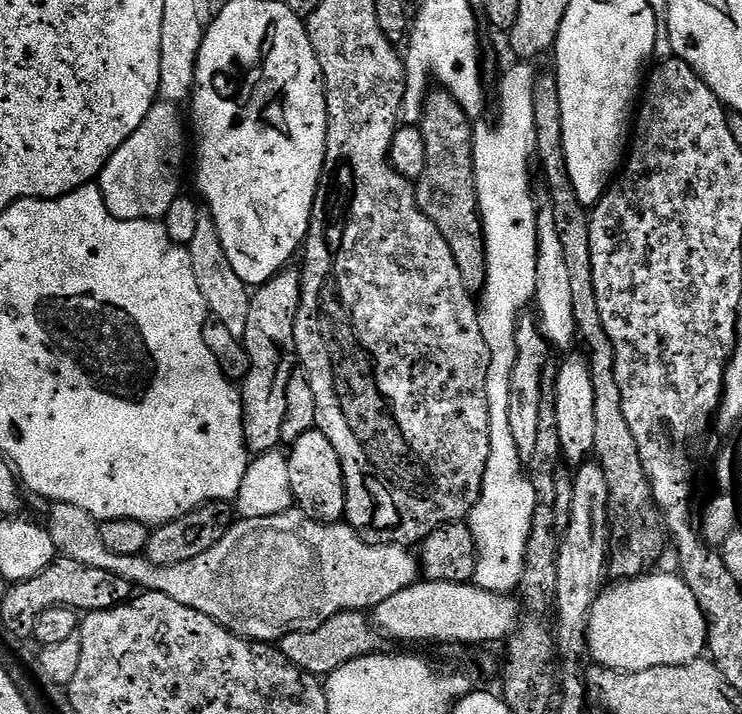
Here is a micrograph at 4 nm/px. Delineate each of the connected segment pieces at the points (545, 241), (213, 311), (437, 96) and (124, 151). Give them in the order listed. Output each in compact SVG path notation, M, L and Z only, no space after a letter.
M547 202L539 205L536 213L536 238L538 242L538 282L536 283L535 315L538 317L540 333L549 345L560 354L568 354L578 344L578 329L574 318L574 297L570 287L566 262L562 255L562 242L558 239L558 228L554 222L554 212Z
M206 210L198 214L198 227L194 238L187 244L190 254L190 266L194 266L194 278L198 281L198 290L202 290L202 298L206 302L211 319L222 322L230 334L241 338L246 334L246 317L250 314L249 285L234 274L234 266L230 266L230 258L226 258L226 250L222 250L222 240L218 238L218 226L214 226L214 218Z
M432 90L424 97L418 127L422 142L426 142L426 166L414 184L418 206L422 214L426 214L426 218L438 226L438 234L446 238L446 246L450 246L450 254L454 254L458 270L462 270L464 283L476 290L483 289L486 282L486 254L484 223L480 221L472 161L473 125L449 92Z
M163 102L155 104L150 114L142 118L142 126L138 126L138 130L134 130L134 134L130 134L130 138L126 138L122 146L118 146L110 162L106 162L106 166L101 170L98 187L106 202L106 210L110 210L114 218L163 221L165 214L174 203L174 198L181 196L180 179L184 176L184 128L186 132L186 124L185 121L184 124L180 121L180 111L181 109L174 104Z

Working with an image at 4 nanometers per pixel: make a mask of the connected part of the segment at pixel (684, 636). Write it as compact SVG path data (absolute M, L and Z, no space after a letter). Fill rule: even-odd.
M668 572L648 575L617 579L593 601L588 614L586 652L599 667L637 672L654 670L654 666L682 666L705 655L708 622L684 577Z

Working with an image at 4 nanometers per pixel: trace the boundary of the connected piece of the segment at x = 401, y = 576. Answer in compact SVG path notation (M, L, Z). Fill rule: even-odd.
M70 502L53 503L52 509L46 517L46 527L50 538L54 538L57 553L63 559L82 562L82 566L95 566L98 570L110 570L110 574L118 574L118 578L126 578L126 582L130 582L133 589L166 594L166 598L174 598L174 602L182 602L182 606L190 606L190 610L198 610L198 614L206 614L206 618L214 618L214 622L218 622L226 630L230 630L235 636L241 636L244 640L278 642L286 634L318 630L318 626L322 626L322 622L326 622L343 612L364 612L377 608L382 602L386 602L386 598L390 598L390 594L398 594L398 590L406 590L406 586L415 584L418 580L417 557L413 553L411 556L408 553L411 551L405 545L367 544L348 523L323 524L317 520L311 520L306 513L299 510L289 510L274 514L272 517L250 518L249 520L237 519L230 526L230 530L226 530L226 534L222 534L222 542L214 542L214 546L210 546L210 550L206 550L206 554L198 554L198 558L190 558L190 562L178 562L178 566L154 566L154 562L150 562L143 554L123 556L106 550L106 544L102 542L97 517L86 514L86 510L78 510L78 506L74 506Z

